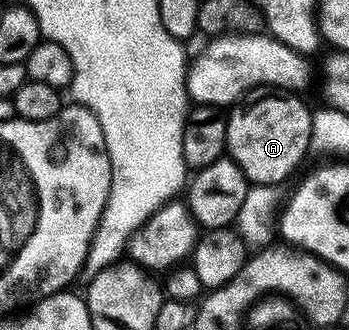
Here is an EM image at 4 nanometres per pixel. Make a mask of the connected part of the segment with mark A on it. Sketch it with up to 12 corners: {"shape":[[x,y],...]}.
{"shape":[[258,88],[227,116],[228,159],[284,185],[310,155],[313,112]]}

